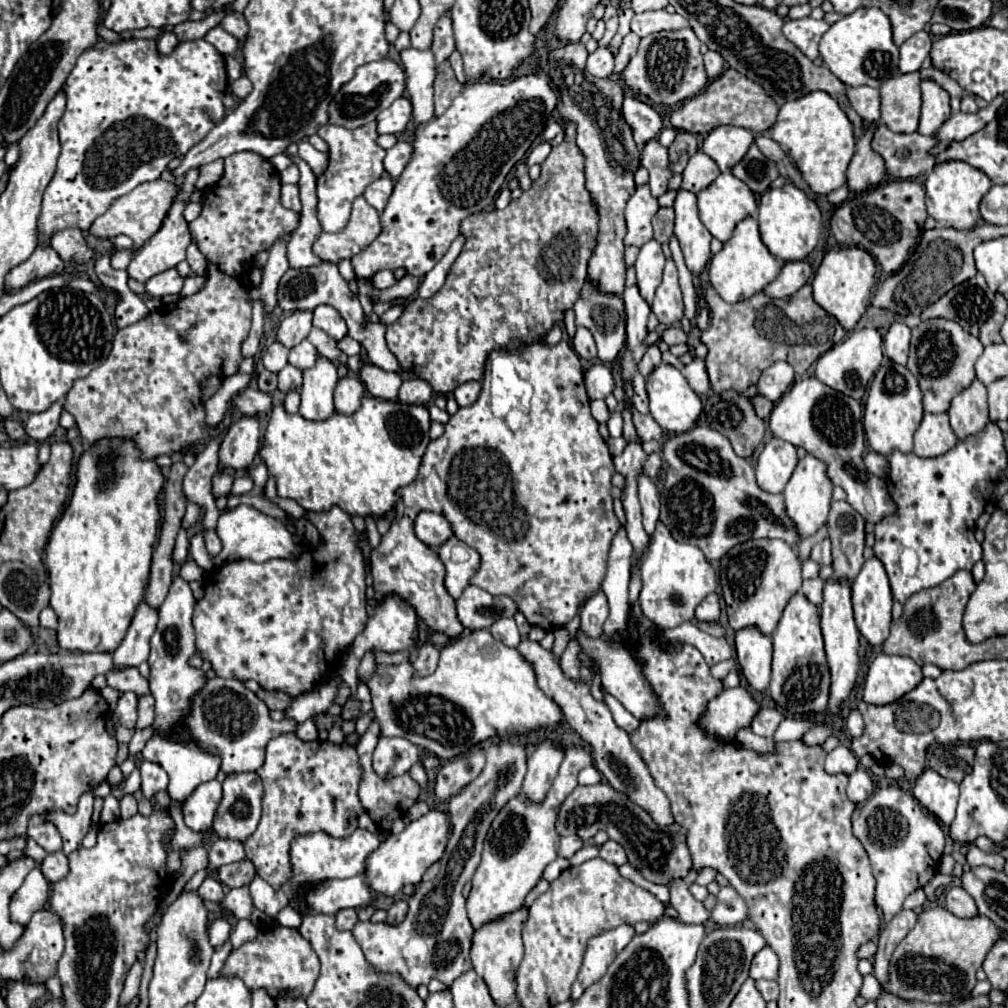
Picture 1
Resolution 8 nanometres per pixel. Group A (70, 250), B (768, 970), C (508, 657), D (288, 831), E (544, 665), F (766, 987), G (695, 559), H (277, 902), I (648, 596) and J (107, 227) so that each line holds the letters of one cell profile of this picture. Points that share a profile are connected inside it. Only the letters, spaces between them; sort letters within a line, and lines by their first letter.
A
B
C
D
E
F
G I
H
J

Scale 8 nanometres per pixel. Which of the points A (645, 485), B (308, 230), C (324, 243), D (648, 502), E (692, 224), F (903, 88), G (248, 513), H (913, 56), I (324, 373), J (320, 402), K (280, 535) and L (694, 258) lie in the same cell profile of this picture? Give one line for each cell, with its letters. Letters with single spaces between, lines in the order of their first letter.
A D
B
C
E L
F
G K
H
I J

